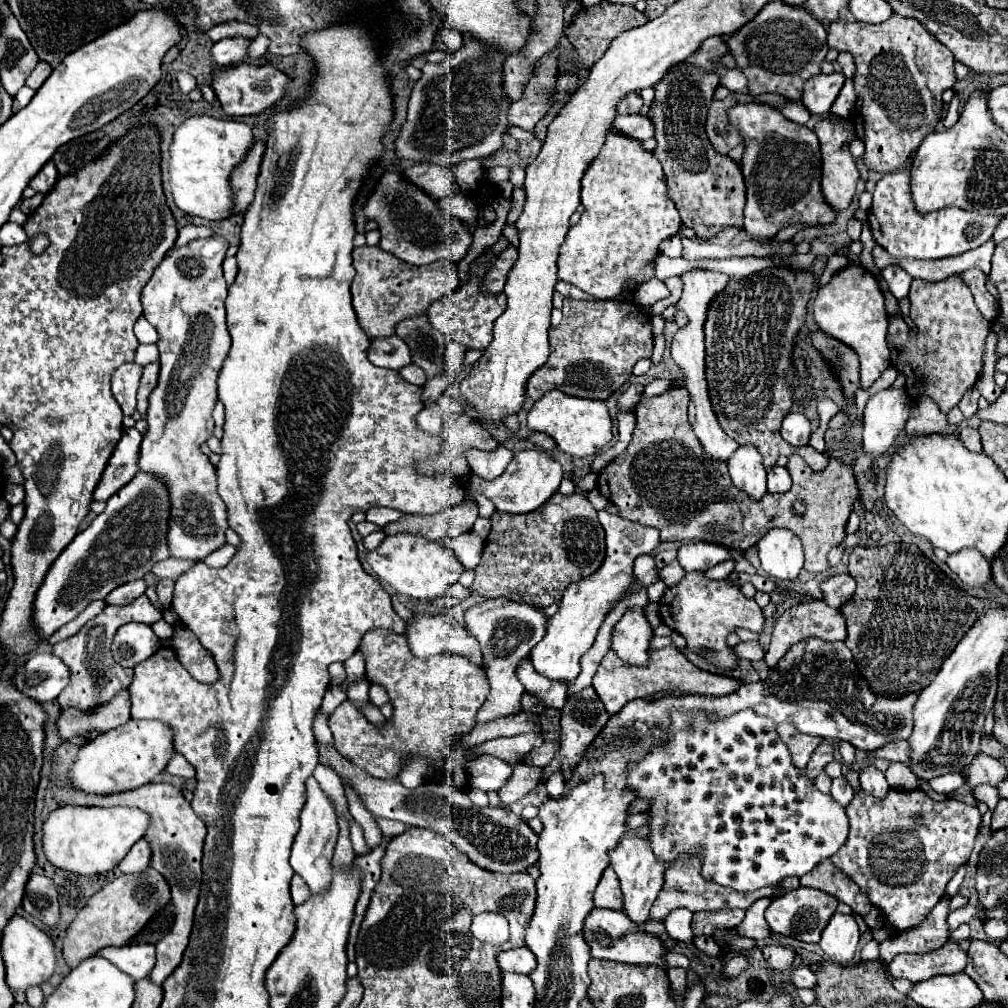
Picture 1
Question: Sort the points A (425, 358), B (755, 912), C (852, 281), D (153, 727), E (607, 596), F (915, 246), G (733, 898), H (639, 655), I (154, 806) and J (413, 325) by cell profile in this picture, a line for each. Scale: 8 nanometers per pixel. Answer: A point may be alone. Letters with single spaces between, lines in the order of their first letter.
A J
B
C
D
E
F
G
H
I

